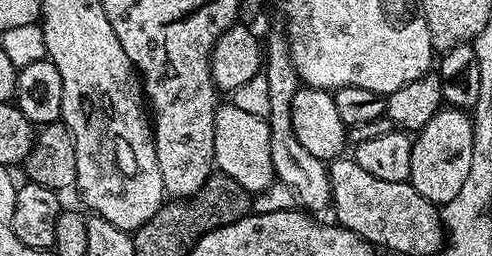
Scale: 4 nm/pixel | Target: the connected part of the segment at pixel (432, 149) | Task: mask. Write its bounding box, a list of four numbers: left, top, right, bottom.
[409,106,474,205]

